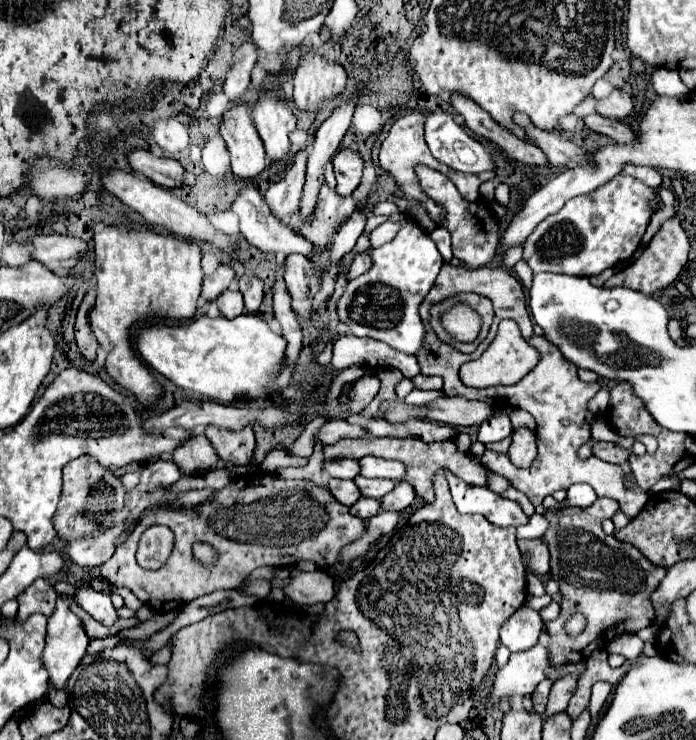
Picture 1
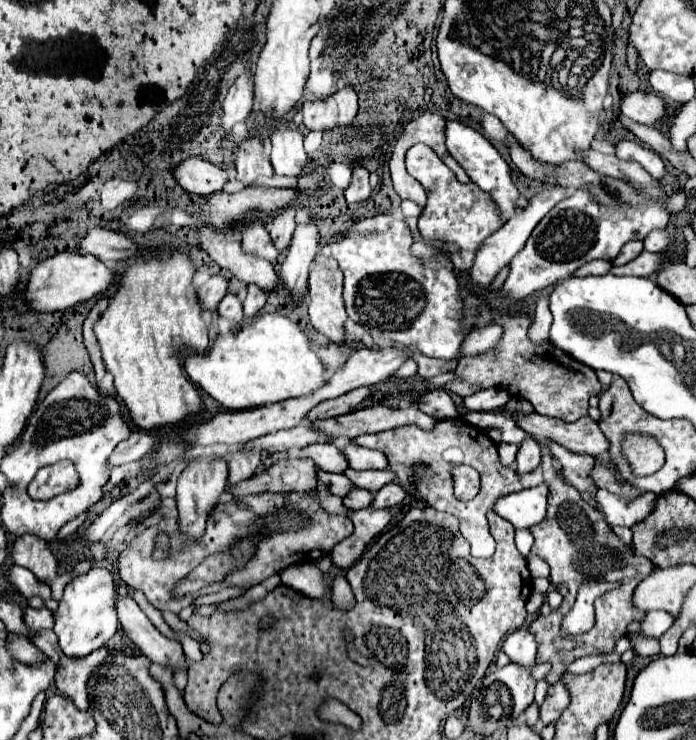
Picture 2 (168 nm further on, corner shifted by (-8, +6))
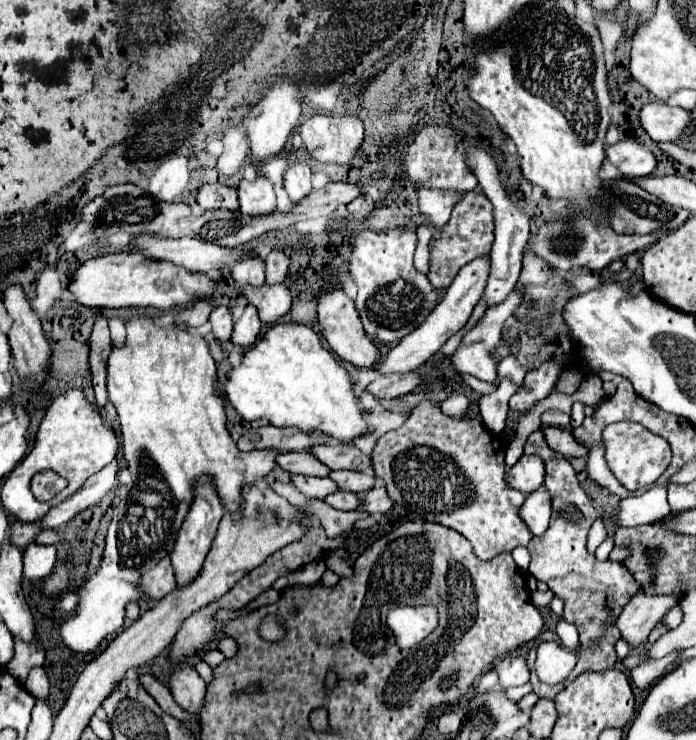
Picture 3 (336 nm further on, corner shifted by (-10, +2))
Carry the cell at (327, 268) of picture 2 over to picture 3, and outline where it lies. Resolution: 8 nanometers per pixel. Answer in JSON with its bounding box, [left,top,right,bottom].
[319,288,379,370]

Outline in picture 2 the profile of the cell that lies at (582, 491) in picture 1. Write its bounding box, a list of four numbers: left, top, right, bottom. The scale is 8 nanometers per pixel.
[595,488,655,526]

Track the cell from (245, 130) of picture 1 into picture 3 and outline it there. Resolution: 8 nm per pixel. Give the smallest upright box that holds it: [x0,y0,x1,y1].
[239,176,275,216]

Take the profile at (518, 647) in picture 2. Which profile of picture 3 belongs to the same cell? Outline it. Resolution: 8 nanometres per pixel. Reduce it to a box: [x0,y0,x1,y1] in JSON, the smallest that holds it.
[493,652,529,688]

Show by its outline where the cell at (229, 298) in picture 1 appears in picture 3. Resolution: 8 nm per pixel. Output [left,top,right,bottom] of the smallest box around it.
[209,306,233,342]

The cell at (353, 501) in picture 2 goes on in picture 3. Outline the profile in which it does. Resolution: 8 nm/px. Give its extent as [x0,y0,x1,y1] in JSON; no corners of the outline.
[325,490,359,510]

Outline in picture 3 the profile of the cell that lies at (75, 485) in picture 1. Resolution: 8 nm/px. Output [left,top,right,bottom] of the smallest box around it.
[31,470,67,502]

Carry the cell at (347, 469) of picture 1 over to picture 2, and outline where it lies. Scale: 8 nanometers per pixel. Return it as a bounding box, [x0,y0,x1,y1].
[299,442,349,474]

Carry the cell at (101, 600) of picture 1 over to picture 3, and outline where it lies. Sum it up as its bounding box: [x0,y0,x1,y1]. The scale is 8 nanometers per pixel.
[171,664,207,718]

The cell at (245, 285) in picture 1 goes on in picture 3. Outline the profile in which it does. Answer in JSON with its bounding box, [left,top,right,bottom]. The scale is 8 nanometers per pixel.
[229,304,261,348]

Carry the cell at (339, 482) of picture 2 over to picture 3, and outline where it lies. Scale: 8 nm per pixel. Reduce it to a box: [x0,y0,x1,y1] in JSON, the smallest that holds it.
[291,474,337,500]

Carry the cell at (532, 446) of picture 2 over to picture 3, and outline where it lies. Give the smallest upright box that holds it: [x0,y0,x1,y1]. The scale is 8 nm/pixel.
[505,456,545,494]

